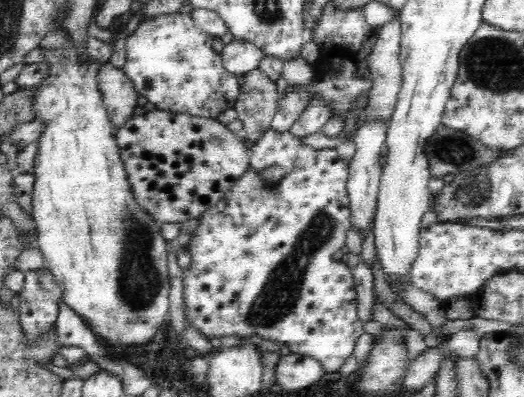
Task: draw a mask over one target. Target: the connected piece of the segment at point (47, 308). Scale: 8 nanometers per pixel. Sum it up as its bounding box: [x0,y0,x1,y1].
[19,267,62,337]

